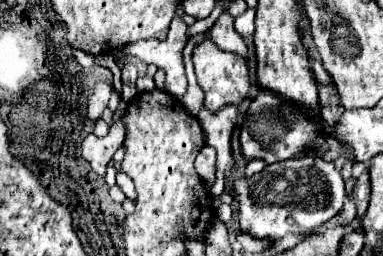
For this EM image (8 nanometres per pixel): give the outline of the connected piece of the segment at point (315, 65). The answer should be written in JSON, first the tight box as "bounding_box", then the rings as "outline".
{"bounding_box":[312,61,332,85],"outline":[[[312,61],[312,73],[314,73],[314,79],[322,85],[330,85],[332,83],[332,77],[328,75],[328,71],[322,67],[320,61]]]}

